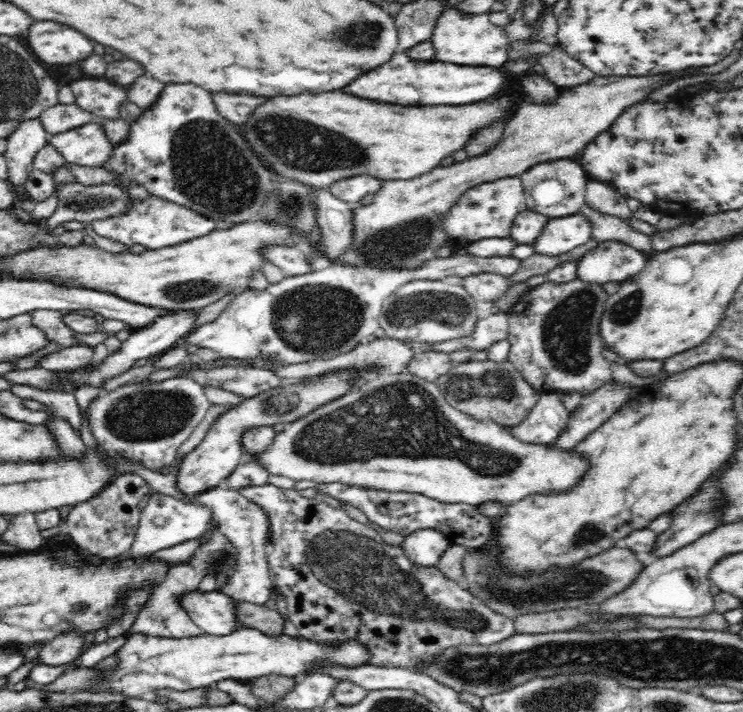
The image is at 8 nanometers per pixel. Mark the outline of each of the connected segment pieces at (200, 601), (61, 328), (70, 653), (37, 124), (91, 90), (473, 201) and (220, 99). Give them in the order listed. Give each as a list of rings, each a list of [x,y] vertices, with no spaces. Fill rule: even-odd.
[[[221,591],[190,592],[182,597],[181,604],[196,626],[212,637],[248,628],[238,621],[238,601]]]
[[[38,309],[31,311],[33,325],[38,327],[49,341],[57,342],[62,347],[76,345],[72,339],[74,331],[68,328],[63,319],[64,313],[59,310]]]
[[[74,634],[58,636],[58,638],[54,638],[54,642],[46,644],[44,648],[40,648],[36,664],[67,665],[73,662],[76,656],[80,654],[82,646],[84,646],[84,640],[80,636],[74,636]]]
[[[39,119],[21,122],[17,129],[18,130],[14,130],[14,134],[7,139],[8,148],[3,154],[6,158],[8,168],[6,180],[16,186],[25,185],[28,175],[35,169],[33,167],[34,157],[42,148],[44,148],[44,146],[47,146],[50,138],[50,136],[44,131],[44,127]]]
[[[80,76],[70,88],[77,106],[90,112],[97,122],[121,119],[121,107],[130,102],[128,89],[115,85],[106,77]]]
[[[508,177],[485,182],[467,190],[458,199],[458,204],[450,210],[443,222],[443,228],[451,240],[469,244],[482,239],[501,239],[510,237],[514,219],[527,210],[525,187],[520,177]]]
[[[214,94],[214,104],[218,112],[232,124],[244,124],[266,100],[268,98],[246,94]]]

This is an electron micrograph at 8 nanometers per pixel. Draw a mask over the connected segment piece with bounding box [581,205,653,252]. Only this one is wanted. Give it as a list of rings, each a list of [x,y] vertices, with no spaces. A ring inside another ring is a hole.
[[[586,205],[582,208],[581,214],[586,215],[589,221],[592,222],[592,236],[594,239],[598,241],[622,241],[642,252],[653,250],[650,235],[643,235],[638,231],[634,231],[630,225],[626,225],[629,221],[616,216],[601,214]]]

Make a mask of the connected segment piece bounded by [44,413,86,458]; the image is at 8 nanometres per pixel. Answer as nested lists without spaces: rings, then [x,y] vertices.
[[[48,413],[48,420],[44,422],[48,427],[52,437],[56,440],[56,444],[60,444],[60,450],[64,456],[72,456],[78,458],[82,456],[82,452],[86,450],[84,442],[75,428],[62,416]]]

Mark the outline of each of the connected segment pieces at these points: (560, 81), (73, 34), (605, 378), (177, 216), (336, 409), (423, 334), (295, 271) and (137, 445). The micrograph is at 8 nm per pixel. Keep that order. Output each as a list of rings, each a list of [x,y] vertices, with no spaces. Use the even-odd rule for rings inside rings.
[[[538,41],[527,44],[524,49],[512,50],[508,56],[511,60],[517,60],[526,56],[536,56],[536,54],[541,56],[539,64],[544,69],[545,78],[560,89],[584,85],[597,77],[582,63],[570,57],[559,45]]]
[[[34,22],[28,30],[28,46],[45,64],[72,64],[94,52],[84,34],[58,22]]]
[[[574,279],[567,283],[545,282],[530,288],[521,296],[509,313],[510,351],[507,361],[512,363],[520,376],[536,393],[564,394],[578,392],[582,396],[593,393],[597,388],[613,380],[613,367],[603,355],[606,343],[603,341],[600,323],[609,296],[602,285],[584,283]]]
[[[149,194],[144,199],[128,198],[129,208],[122,215],[94,220],[92,229],[98,236],[103,236],[124,245],[122,252],[128,250],[134,244],[141,244],[144,248],[158,250],[164,247],[181,245],[183,242],[194,240],[210,234],[215,228],[215,222],[201,216],[189,207],[181,206]]]
[[[408,372],[402,374],[380,373],[368,377],[360,390],[348,391],[340,398],[318,406],[316,410],[312,410],[306,416],[302,416],[302,418],[298,418],[294,422],[285,423],[284,430],[276,432],[273,437],[274,440],[270,442],[269,448],[266,448],[264,452],[250,452],[250,459],[266,468],[272,476],[284,476],[294,480],[294,482],[299,480],[312,480],[312,482],[317,484],[342,482],[342,484],[348,484],[348,486],[362,486],[362,488],[372,488],[372,490],[416,492],[416,494],[424,494],[428,498],[448,504],[464,503],[480,506],[484,502],[500,502],[502,506],[510,506],[510,504],[514,504],[514,502],[518,502],[518,500],[522,500],[526,496],[532,496],[532,494],[566,492],[573,489],[574,486],[578,486],[578,482],[582,480],[589,466],[589,458],[586,458],[573,448],[558,448],[553,446],[553,444],[524,442],[511,433],[511,427],[502,426],[491,420],[478,420],[477,418],[472,418],[469,414],[464,414],[461,410],[446,402],[438,385]]]
[[[453,277],[442,280],[413,280],[406,286],[400,286],[382,305],[379,328],[384,330],[384,336],[407,344],[412,342],[436,345],[438,342],[469,337],[480,320],[477,313],[477,300]]]
[[[274,245],[264,249],[263,254],[270,263],[274,263],[278,268],[281,268],[287,276],[302,276],[314,271],[306,253],[296,247]]]
[[[183,376],[149,386],[129,383],[103,392],[89,408],[92,434],[108,452],[126,454],[148,470],[160,471],[174,462],[176,450],[208,413],[211,403],[203,387],[189,376]]]

